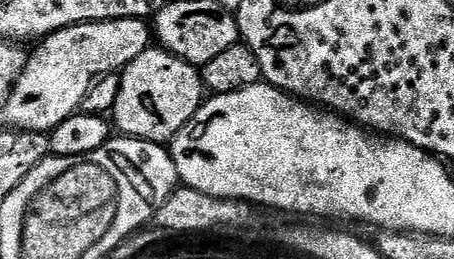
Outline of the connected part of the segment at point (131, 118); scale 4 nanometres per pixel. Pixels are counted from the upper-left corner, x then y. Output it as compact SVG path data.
M161 47L147 48L144 54L140 54L140 58L123 68L120 75L120 94L116 94L112 124L121 135L133 136L135 140L169 145L174 135L194 117L198 107L204 103L199 69L170 52L163 52Z

